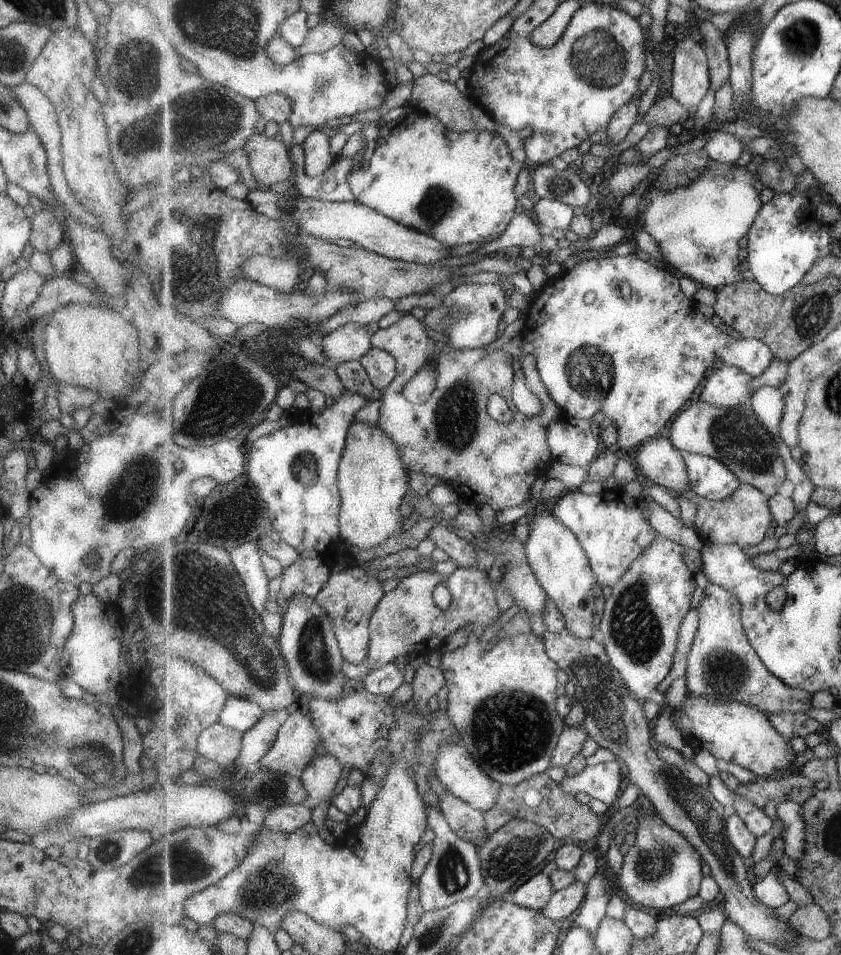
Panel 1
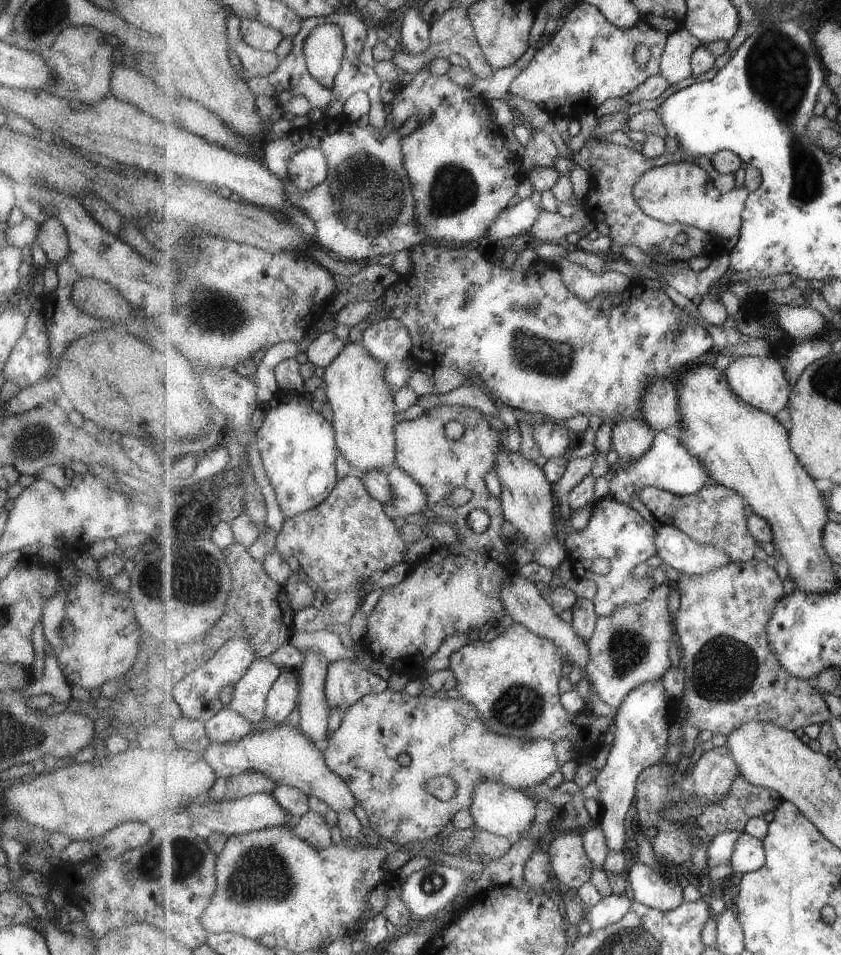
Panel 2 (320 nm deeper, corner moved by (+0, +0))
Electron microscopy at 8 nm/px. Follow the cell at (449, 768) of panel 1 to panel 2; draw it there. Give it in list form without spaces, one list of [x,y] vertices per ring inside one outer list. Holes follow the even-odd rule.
[[[483,780],[475,786],[470,814],[476,827],[509,838],[509,841],[514,843],[529,830],[530,824],[533,824],[533,820],[537,816],[537,806],[538,802],[535,802],[526,790],[511,788],[495,780]]]

